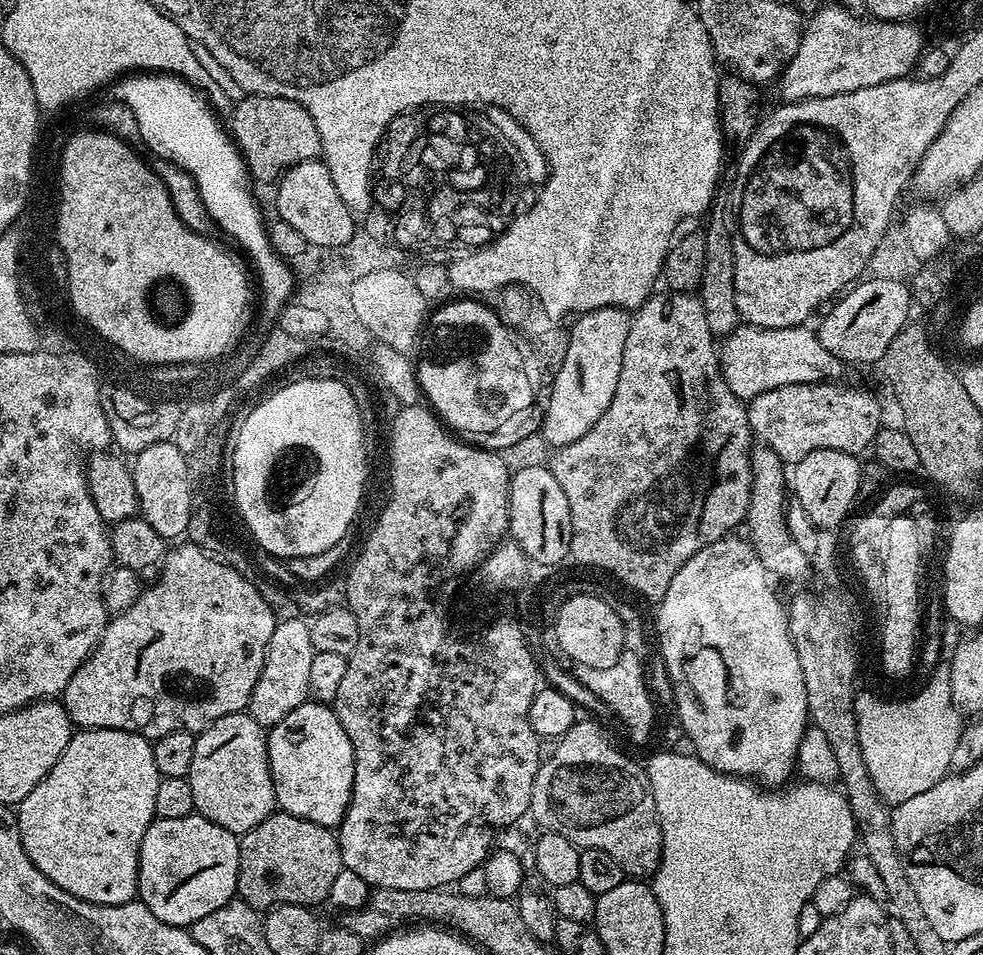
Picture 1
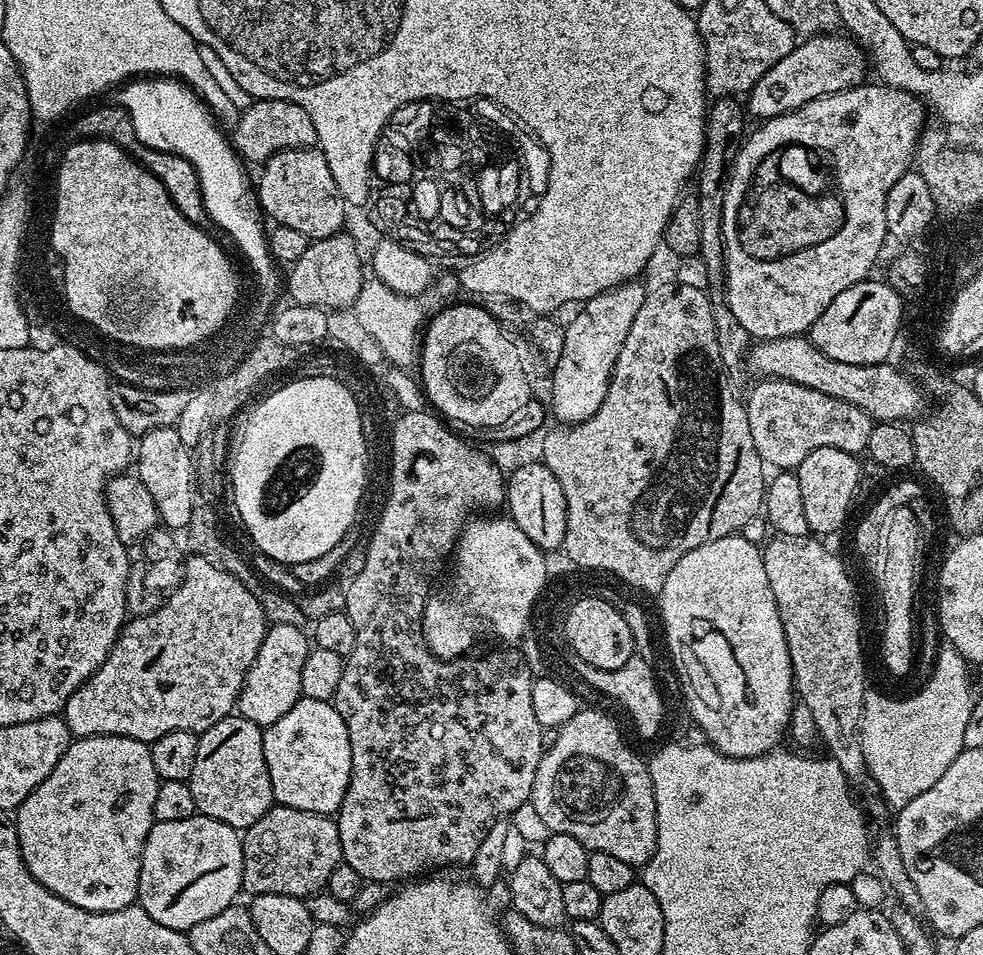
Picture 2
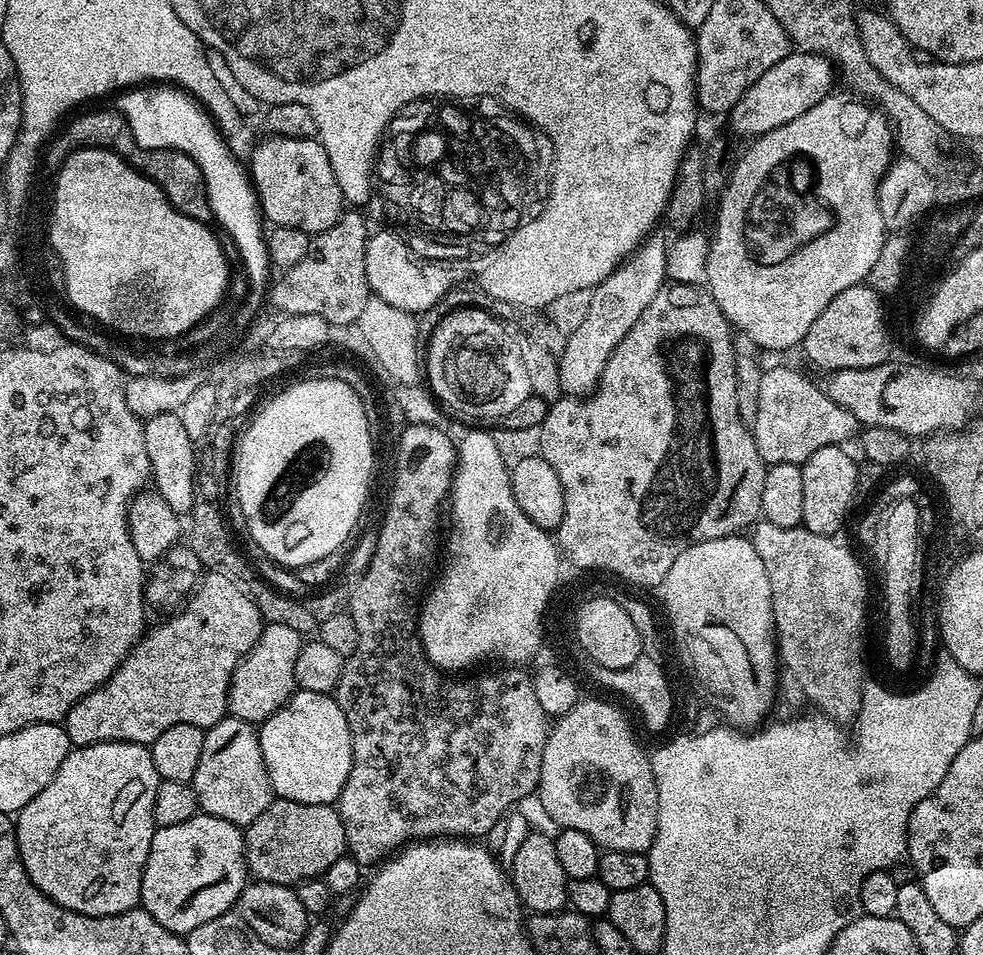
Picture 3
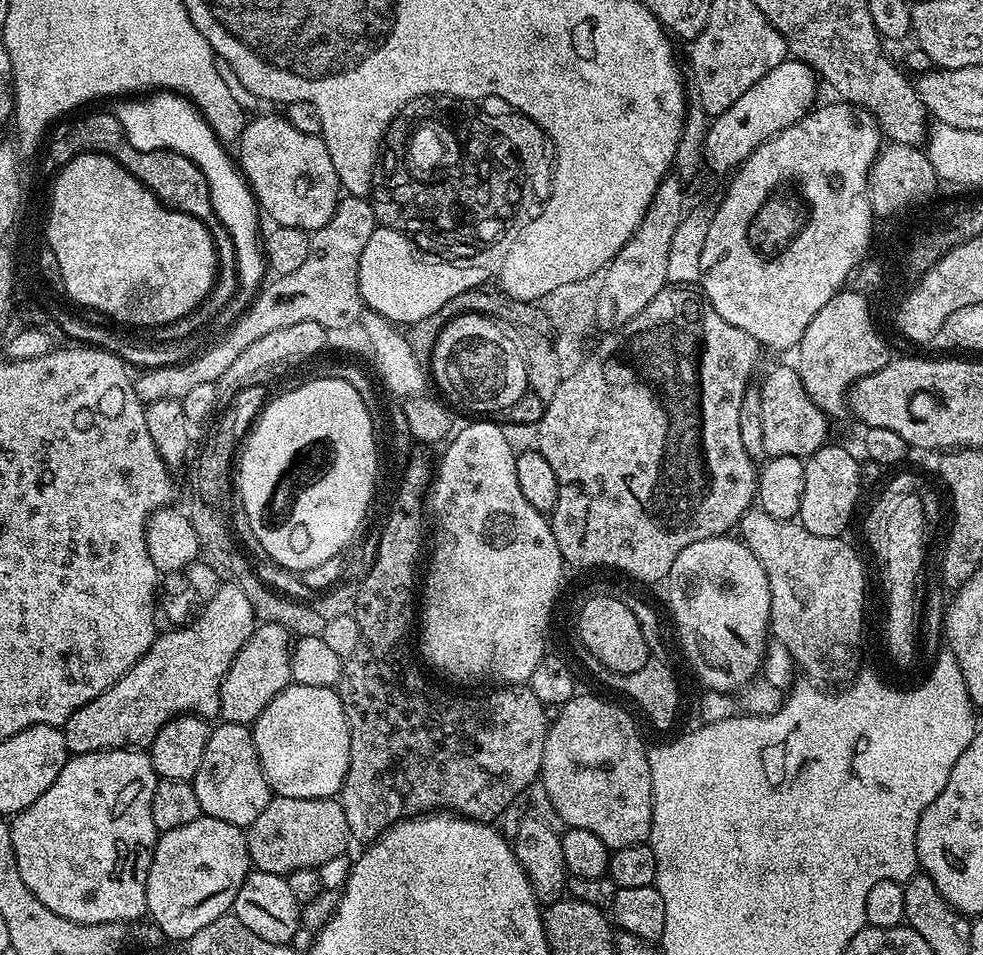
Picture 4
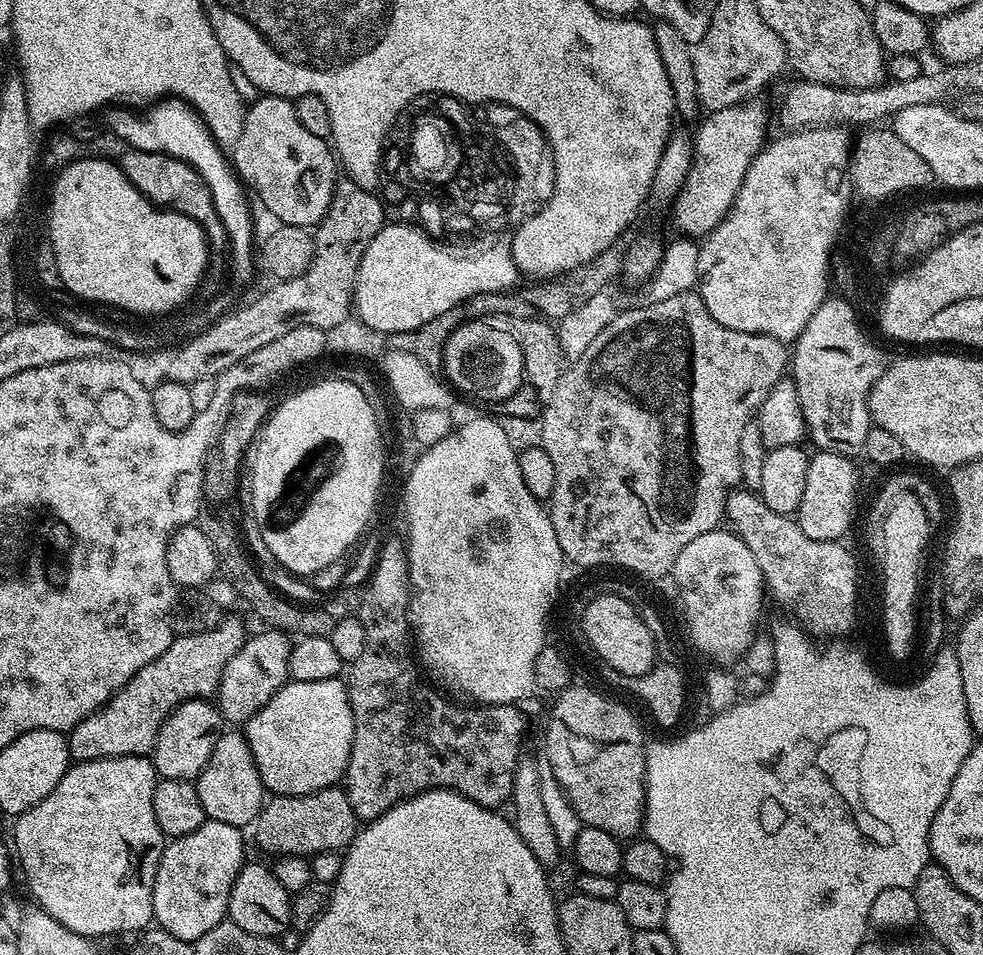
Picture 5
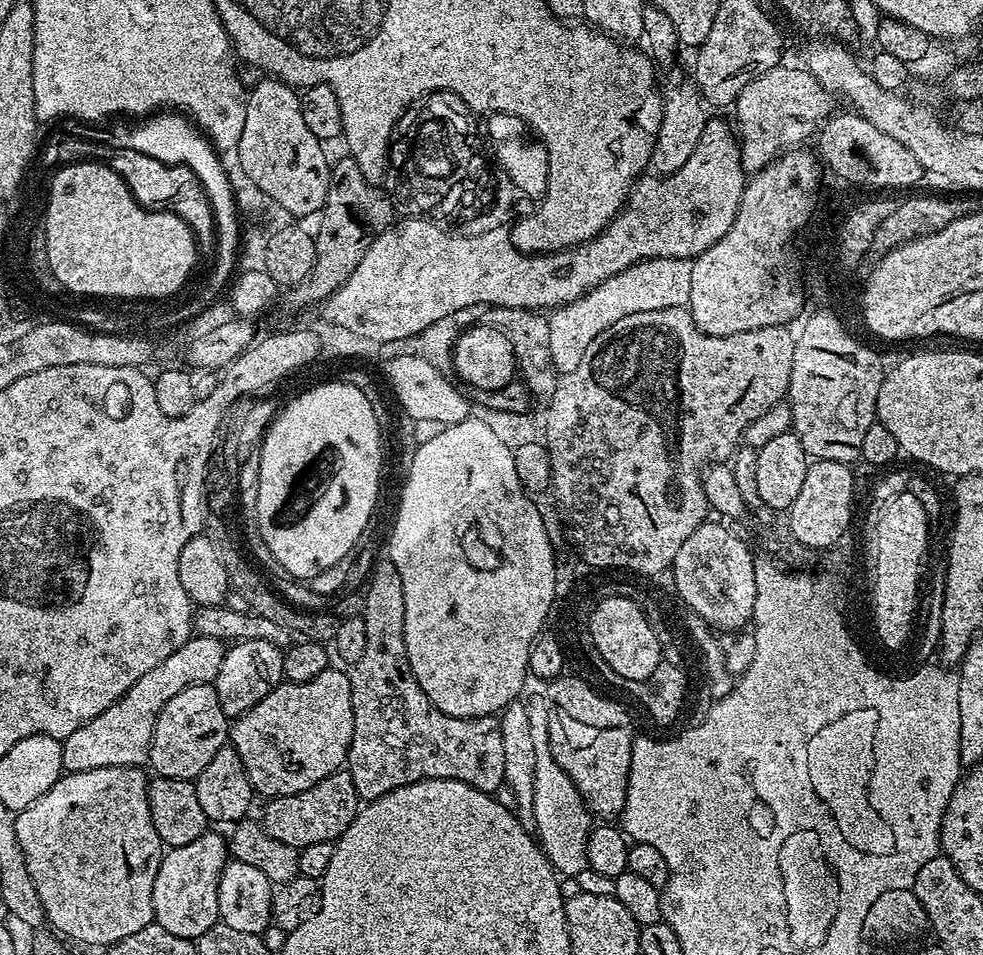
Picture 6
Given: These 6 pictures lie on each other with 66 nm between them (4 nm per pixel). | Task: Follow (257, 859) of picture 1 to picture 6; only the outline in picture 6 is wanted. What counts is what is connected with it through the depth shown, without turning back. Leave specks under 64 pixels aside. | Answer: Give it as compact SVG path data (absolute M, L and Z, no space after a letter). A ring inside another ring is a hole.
M341 770L322 778L310 790L302 790L289 796L273 796L264 808L262 825L279 842L296 849L314 846L314 842L335 842L340 835L354 822L360 795L354 790L354 778L347 770Z

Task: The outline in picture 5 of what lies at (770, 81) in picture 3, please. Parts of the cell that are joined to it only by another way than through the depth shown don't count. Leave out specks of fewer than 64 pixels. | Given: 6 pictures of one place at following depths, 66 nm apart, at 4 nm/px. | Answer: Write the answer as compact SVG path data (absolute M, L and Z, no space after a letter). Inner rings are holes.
M749 98L743 104L708 112L699 121L700 129L694 132L692 142L690 174L670 204L677 233L688 238L703 238L726 218L746 178L746 170L750 170L750 162L760 152L768 132L768 112L758 101Z

